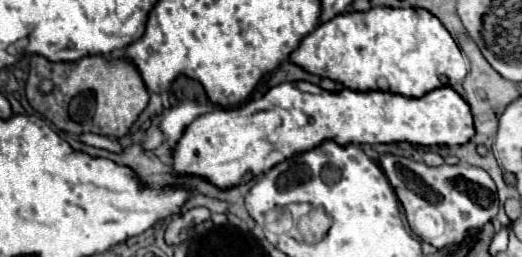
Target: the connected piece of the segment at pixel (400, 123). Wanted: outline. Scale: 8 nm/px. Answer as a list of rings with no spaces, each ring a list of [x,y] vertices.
[[[293,81],[293,83],[281,83],[273,89],[269,89],[261,99],[251,99],[239,107],[231,109],[215,109],[209,113],[199,115],[193,123],[189,123],[177,141],[177,145],[171,149],[173,169],[177,175],[193,175],[203,177],[209,183],[213,183],[219,189],[231,189],[239,183],[247,183],[259,173],[269,171],[283,159],[289,159],[291,155],[309,151],[323,143],[325,139],[333,139],[339,145],[375,145],[375,143],[397,143],[397,141],[409,141],[415,145],[463,145],[475,135],[471,109],[465,103],[465,99],[453,91],[451,87],[439,87],[423,97],[405,97],[395,95],[387,91],[353,91],[345,89],[339,93],[325,91],[313,83],[307,81]]]

